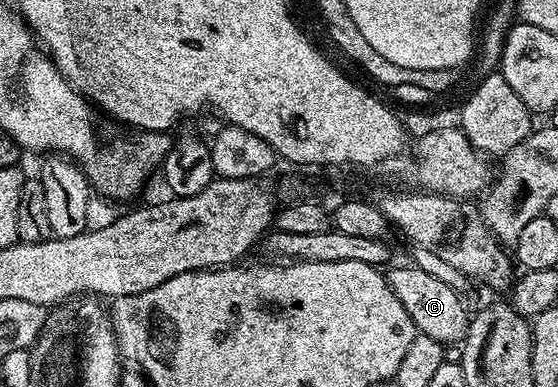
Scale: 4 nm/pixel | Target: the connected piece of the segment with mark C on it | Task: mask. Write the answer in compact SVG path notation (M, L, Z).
M398 265L395 269L387 268L385 275L388 287L392 287L404 311L408 311L417 332L428 335L428 339L436 339L444 347L450 347L453 341L455 343L465 341L471 314L466 313L466 305L462 302L461 295L448 282L441 281L436 274L429 273L418 265Z

